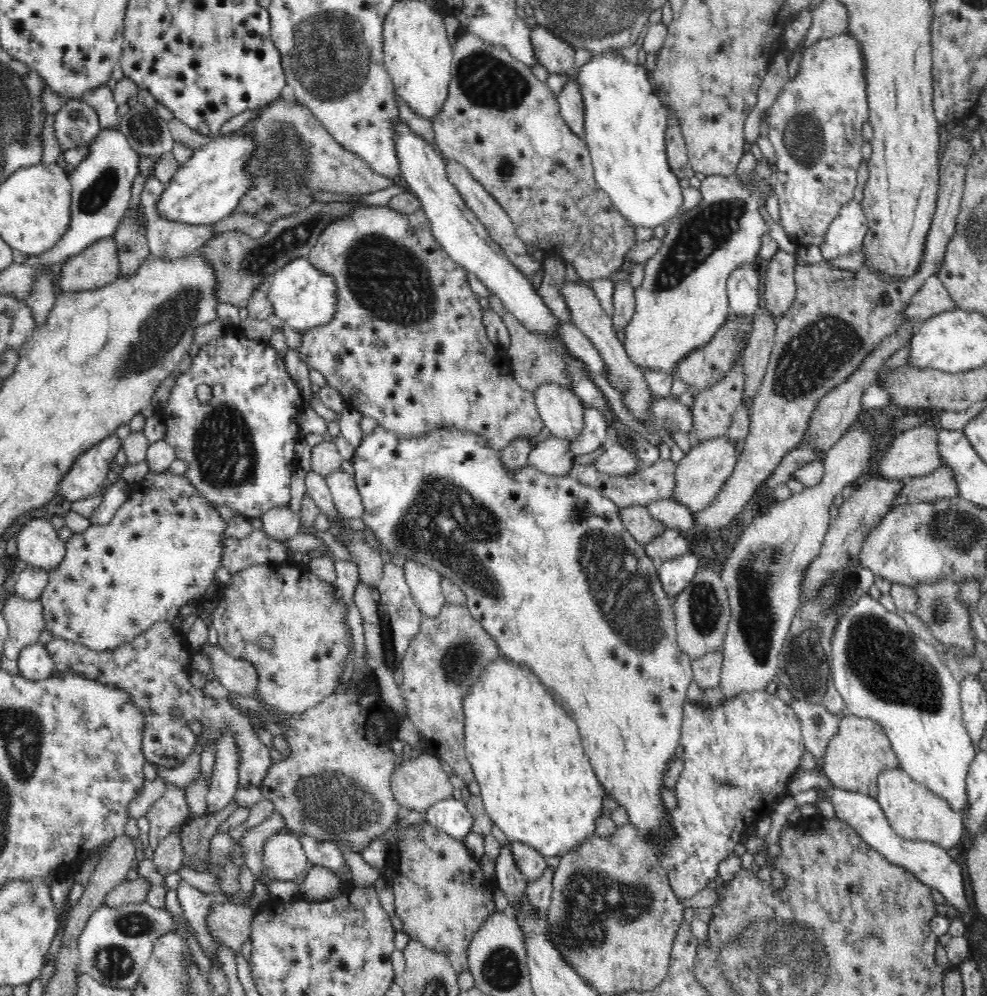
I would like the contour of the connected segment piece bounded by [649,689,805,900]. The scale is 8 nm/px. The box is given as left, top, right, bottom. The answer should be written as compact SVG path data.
M766 689L746 690L736 696L725 697L718 706L686 700L681 720L677 747L682 752L682 770L678 781L671 784L674 787L674 804L664 805L659 812L657 831L651 834L649 847L664 867L672 890L684 900L705 888L708 880L718 879L718 863L734 852L734 846L747 829L770 815L777 803L785 798L805 744L791 705Z

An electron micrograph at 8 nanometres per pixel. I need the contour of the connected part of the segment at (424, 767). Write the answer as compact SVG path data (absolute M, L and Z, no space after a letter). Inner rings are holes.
M430 751L404 760L393 774L393 791L406 810L426 812L439 800L452 797L453 784Z

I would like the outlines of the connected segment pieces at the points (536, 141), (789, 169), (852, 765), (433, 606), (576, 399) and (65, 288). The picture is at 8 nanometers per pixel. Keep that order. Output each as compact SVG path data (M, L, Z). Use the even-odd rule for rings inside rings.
M461 31L457 38L456 48L453 49L453 60L451 61L451 80L449 89L447 90L446 100L442 102L442 106L438 108L438 112L430 118L432 121L432 138L433 149L437 155L446 161L456 161L463 164L470 174L488 191L501 205L504 210L510 215L516 232L526 244L533 244L540 248L545 248L547 251L558 253L565 262L570 262L576 267L578 276L581 276L585 281L592 281L596 278L606 278L615 270L623 267L621 258L623 252L630 250L637 244L634 238L634 228L624 220L624 217L615 209L608 193L595 181L593 175L593 166L591 156L587 149L585 137L579 137L566 124L566 121L559 114L558 102L554 93L546 85L546 82L540 81L533 73L530 65L524 61L512 56L510 51L502 46L494 43L486 42L470 32Z
M847 31L838 36L823 37L802 52L798 71L782 85L768 110L767 137L776 155L773 188L778 197L778 226L797 249L827 245L826 236L840 211L853 200L857 168L863 161L860 153L864 137L862 128L869 121L869 84L866 77L866 55L860 40Z
M846 710L838 719L838 732L830 736L822 760L824 774L835 787L872 798L877 793L878 773L887 768L900 767L898 755L892 748L883 724L868 715L858 715Z
M410 557L404 562L403 573L411 596L421 614L435 617L445 603L442 584L445 576L430 566Z
M549 384L534 393L543 426L550 430L552 437L566 443L581 440L585 422L580 396Z
M113 237L98 241L54 271L54 293L77 295L110 286L119 278L118 251Z

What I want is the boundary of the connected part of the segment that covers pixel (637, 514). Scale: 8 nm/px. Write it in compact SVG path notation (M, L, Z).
M639 505L620 510L620 517L630 537L643 547L656 539L659 532L645 507Z

